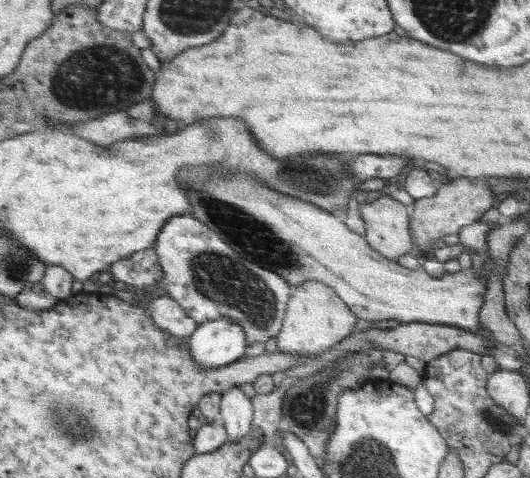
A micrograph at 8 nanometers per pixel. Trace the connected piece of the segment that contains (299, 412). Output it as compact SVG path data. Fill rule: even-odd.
M360 350L354 354L348 354L335 364L328 363L323 369L313 376L307 376L295 381L286 391L283 399L283 412L280 430L291 431L306 445L310 457L320 462L328 455L329 437L333 435L337 422L337 399L346 393L346 389L366 385L372 371L372 363L376 364L382 359L382 350Z

